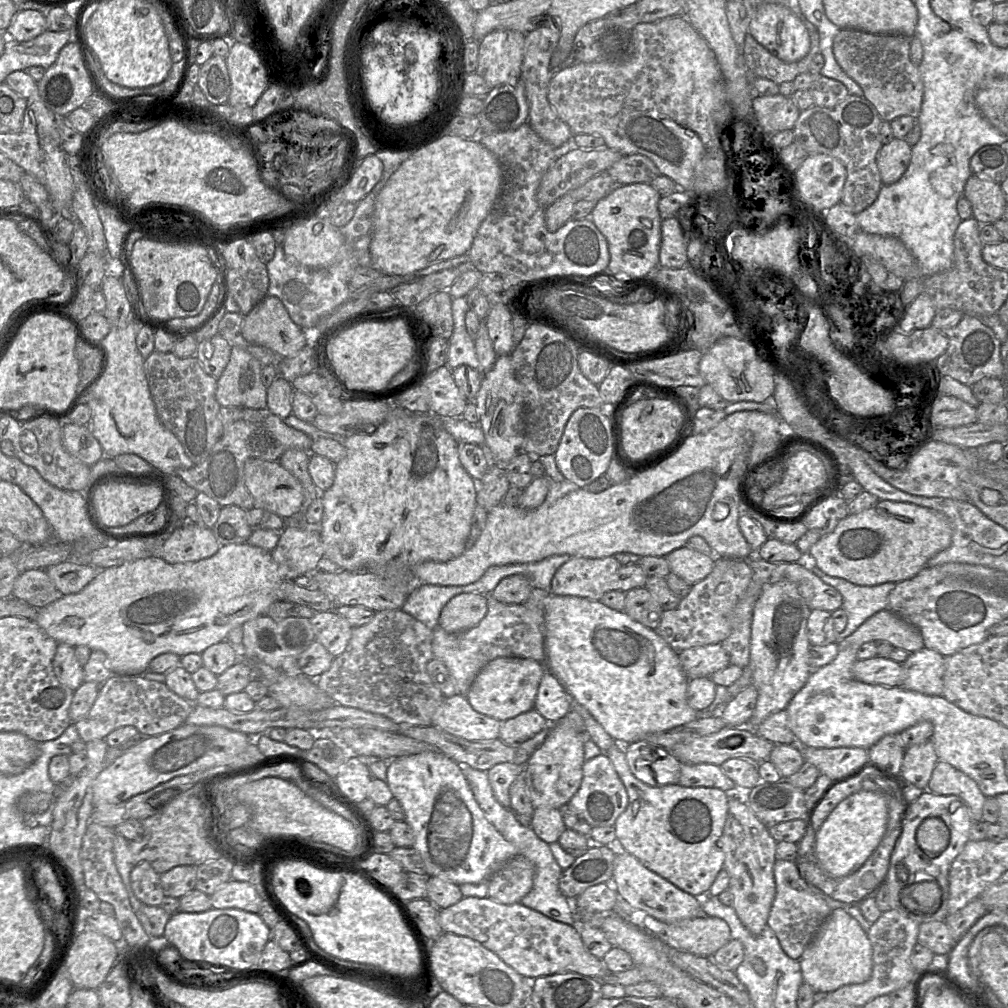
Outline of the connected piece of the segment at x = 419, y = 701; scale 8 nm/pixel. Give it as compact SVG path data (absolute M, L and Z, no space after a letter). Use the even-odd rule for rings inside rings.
M401 608L375 612L368 624L353 628L346 650L335 657L329 670L316 679L317 686L327 693L334 703L383 715L397 724L431 726L436 709L445 699L426 669L428 662L434 658L432 641L433 630Z

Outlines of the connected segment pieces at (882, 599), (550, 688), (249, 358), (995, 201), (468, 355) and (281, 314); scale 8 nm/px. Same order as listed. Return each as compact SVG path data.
M802 554L797 561L805 565L824 583L837 589L843 597L842 607L847 613L848 622L839 635L837 642L854 633L868 618L879 611L888 608L888 596L895 588L896 583L886 582L875 586L861 586L851 583L843 578L832 577L823 572L810 554Z
M546 671L538 686L534 703L537 710L550 724L564 717L572 708L572 698L559 679Z
M233 346L229 362L217 379L215 397L220 406L267 408L267 388L261 380L262 368L254 356Z
M972 173L964 187L973 216L981 224L993 224L1003 218L1007 201L1000 184Z
M466 297L452 299L454 328L448 339L449 348L446 362L446 366L451 370L460 365L468 365L472 369L480 370L474 341L466 329L465 315L468 310Z
M270 295L244 316L242 335L249 343L272 350L278 358L294 356L308 345L303 329L291 320L281 300Z

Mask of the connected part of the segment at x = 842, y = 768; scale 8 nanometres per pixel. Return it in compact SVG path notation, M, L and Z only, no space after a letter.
M800 746L805 762L813 764L820 772L832 780L841 780L854 776L870 762L868 751L861 747L814 748Z

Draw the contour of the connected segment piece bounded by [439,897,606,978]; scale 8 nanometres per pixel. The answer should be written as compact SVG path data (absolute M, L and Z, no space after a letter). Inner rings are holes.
M463 897L456 904L439 910L439 924L443 932L478 941L524 978L570 972L601 978L606 973L602 960L585 949L578 925L555 921L522 903L507 905L489 897Z

